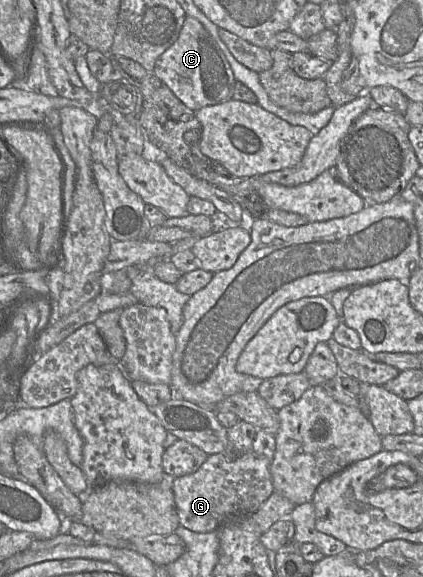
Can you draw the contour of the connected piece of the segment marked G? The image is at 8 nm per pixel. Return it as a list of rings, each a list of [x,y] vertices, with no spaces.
[[[253,450],[241,455],[217,453],[209,455],[196,472],[172,479],[180,525],[197,533],[212,532],[230,518],[254,513],[274,492],[271,462]]]

